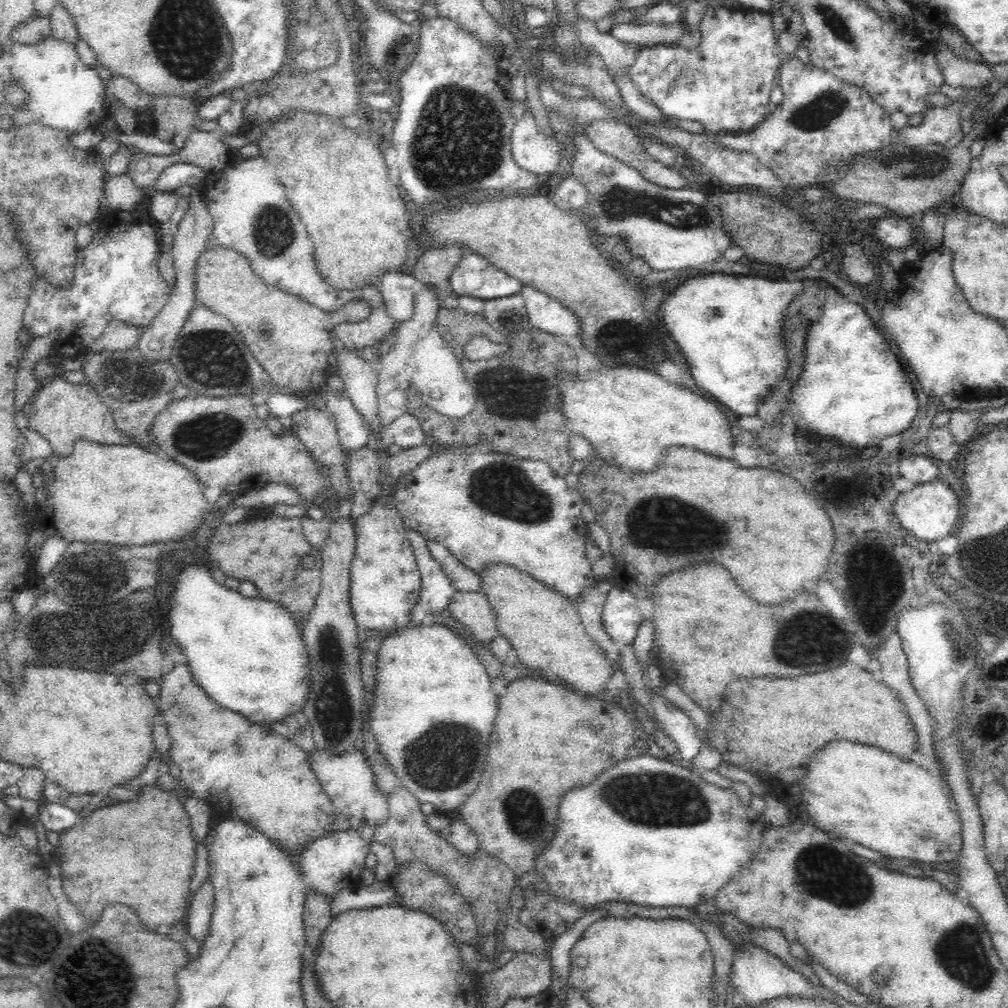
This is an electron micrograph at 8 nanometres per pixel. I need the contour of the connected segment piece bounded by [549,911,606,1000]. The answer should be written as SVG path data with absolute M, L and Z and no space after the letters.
M592 911L586 913L580 920L577 920L569 929L562 934L555 936L551 941L552 978L549 990L552 990L560 1000L564 1000L560 988L566 986L572 972L571 950L584 932L593 922L604 919L606 911Z

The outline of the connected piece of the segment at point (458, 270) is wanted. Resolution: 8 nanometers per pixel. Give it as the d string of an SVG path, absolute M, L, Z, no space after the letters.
M468 251L461 258L449 279L449 292L458 297L470 296L482 300L512 296L522 286L519 280L473 251Z

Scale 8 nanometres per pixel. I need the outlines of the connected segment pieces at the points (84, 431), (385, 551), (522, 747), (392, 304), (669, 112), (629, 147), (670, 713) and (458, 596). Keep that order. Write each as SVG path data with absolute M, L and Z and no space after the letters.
M60 378L49 379L40 386L30 401L28 428L48 441L55 458L69 457L78 439L102 445L148 445L148 442L139 444L135 438L118 430L111 410L88 382L79 384Z
M375 500L371 511L355 520L355 553L350 566L350 608L356 626L362 631L377 630L384 637L400 629L410 618L410 610L418 602L421 588L421 572L415 561L410 534L402 524L402 517L392 503Z
M541 675L537 677L522 677L517 679L516 682L510 684L506 696L502 696L498 700L498 716L496 716L496 722L494 722L494 730L492 730L492 740L490 740L489 751L487 754L486 764L484 772L482 773L482 780L480 781L479 787L464 801L464 804L459 806L456 810L461 819L468 825L470 829L476 834L476 837L480 840L480 849L486 852L490 856L494 856L500 860L507 868L514 871L514 876L519 880L524 874L534 874L536 870L536 860L538 856L550 848L554 836L556 836L556 830L558 830L558 806L560 806L560 800L566 792L570 792L572 788L580 788L580 786L586 786L590 784L594 778L598 778L604 770L608 770L612 764L620 762L625 758L630 757L634 752L638 750L638 744L634 739L634 726L632 721L626 717L624 710L615 705L615 702L610 703L604 700L598 700L594 696L578 696L566 688L564 684L550 684L546 682L548 678L544 678Z
M405 271L387 272L378 280L378 289L382 293L388 314L395 321L403 323L414 314L414 282L416 278Z
M727 7L710 10L700 21L700 42L695 49L670 44L641 46L627 75L664 115L699 122L708 133L752 130L772 111L769 100L780 65L787 60L774 36L770 12Z
M599 120L589 122L583 130L587 133L588 138L599 152L608 154L620 162L635 168L640 172L642 178L652 184L670 189L688 188L686 179L679 172L672 169L672 166L663 165L660 161L653 160L642 147L642 135L639 134L632 126L618 123L612 120Z
M649 691L652 713L666 734L675 742L677 757L691 761L699 751L701 740L697 728L682 709L672 704L666 697L660 697Z
M456 591L448 604L451 615L465 626L468 632L471 632L482 643L492 643L496 636L500 635L497 629L495 614L492 605L488 602L482 592Z

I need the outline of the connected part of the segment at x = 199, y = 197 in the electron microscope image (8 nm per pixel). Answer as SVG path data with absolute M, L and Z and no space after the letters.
M201 184L192 187L187 201L189 202L189 208L179 222L179 227L172 242L172 248L170 248L170 256L172 261L174 261L174 269L176 269L174 286L171 288L166 304L154 317L154 320L143 328L137 345L140 353L150 363L168 361L176 345L175 340L178 338L181 328L184 326L191 310L197 304L195 270L200 255L207 250L207 240L212 234L213 222L210 213L208 213L208 207L206 207L205 191L202 190Z

